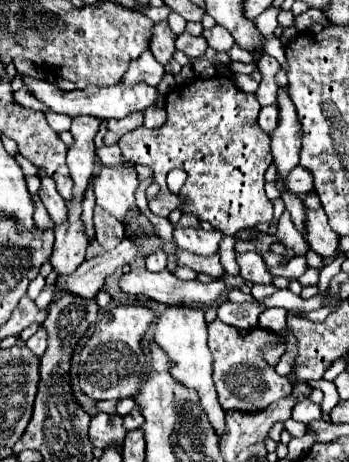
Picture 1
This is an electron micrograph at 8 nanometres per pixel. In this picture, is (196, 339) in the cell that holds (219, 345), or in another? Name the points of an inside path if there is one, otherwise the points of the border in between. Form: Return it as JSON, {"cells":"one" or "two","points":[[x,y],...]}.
{"cells":"two","points":[[208,325],[208,344],[210,353],[213,357],[213,380],[220,405],[222,406],[222,409],[224,409],[225,412]]}

